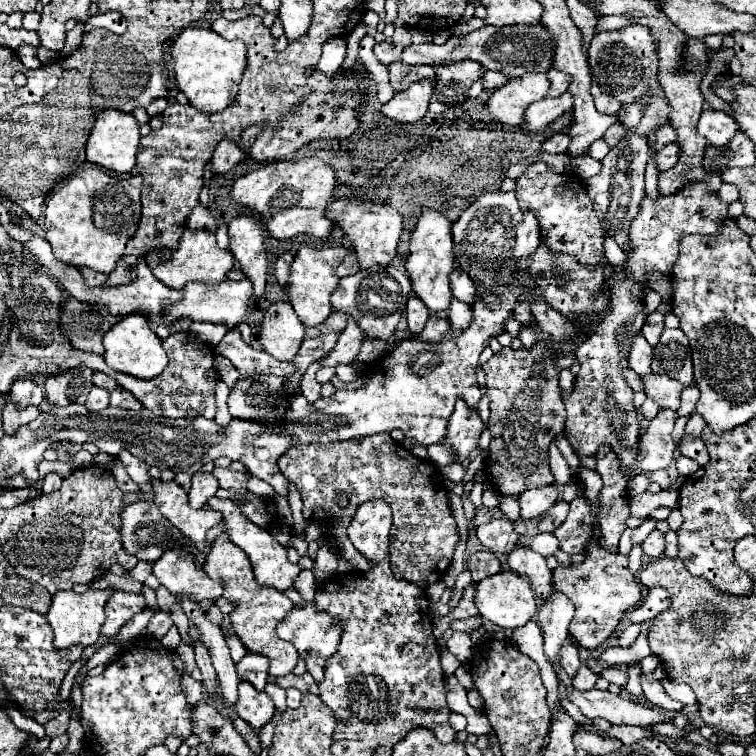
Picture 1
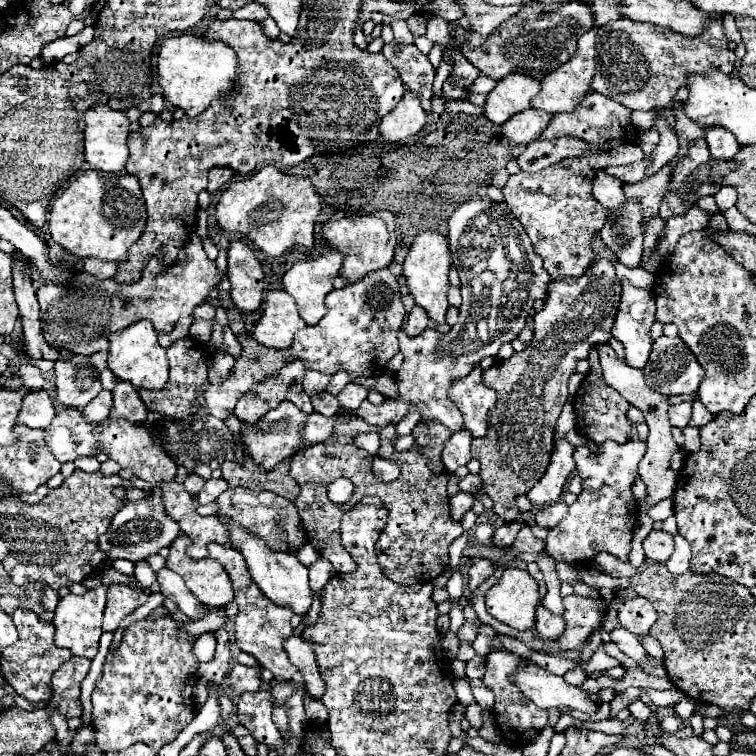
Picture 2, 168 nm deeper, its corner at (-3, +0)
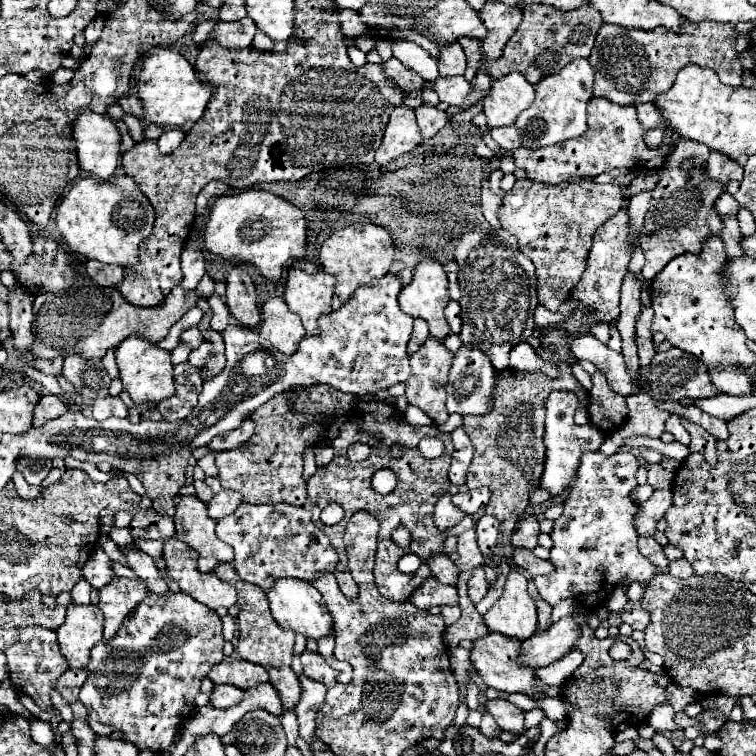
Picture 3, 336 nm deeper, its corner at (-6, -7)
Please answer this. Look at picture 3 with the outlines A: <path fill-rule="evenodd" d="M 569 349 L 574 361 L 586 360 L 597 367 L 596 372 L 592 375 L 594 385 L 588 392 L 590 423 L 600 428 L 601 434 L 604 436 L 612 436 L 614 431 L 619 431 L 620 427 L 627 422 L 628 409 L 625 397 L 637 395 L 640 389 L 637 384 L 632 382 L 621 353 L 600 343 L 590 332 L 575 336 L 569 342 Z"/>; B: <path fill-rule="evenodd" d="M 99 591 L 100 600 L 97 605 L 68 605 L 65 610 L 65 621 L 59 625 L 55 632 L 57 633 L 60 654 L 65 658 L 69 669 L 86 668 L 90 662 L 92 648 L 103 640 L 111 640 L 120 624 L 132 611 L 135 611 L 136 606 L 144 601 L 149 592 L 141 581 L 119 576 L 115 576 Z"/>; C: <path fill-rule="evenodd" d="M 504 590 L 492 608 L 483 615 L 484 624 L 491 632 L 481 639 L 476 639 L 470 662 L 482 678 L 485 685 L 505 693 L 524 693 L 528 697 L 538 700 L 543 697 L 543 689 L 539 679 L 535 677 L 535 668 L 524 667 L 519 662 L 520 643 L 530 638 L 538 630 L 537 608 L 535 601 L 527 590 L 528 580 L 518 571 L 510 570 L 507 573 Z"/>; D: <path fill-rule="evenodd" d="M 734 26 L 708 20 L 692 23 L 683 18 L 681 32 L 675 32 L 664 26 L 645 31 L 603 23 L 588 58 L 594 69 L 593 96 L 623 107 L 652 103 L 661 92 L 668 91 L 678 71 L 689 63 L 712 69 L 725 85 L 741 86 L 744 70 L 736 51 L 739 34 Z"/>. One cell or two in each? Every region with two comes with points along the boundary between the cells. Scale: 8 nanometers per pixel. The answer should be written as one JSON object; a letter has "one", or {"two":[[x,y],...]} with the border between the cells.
{"A":{"two":[[597,370],[603,374],[607,383],[624,398]]},"B":{"two":[[97,605],[98,610],[103,615],[103,639]]},"C":{"two":[[491,632],[506,637],[520,641]]},"D":"one"}

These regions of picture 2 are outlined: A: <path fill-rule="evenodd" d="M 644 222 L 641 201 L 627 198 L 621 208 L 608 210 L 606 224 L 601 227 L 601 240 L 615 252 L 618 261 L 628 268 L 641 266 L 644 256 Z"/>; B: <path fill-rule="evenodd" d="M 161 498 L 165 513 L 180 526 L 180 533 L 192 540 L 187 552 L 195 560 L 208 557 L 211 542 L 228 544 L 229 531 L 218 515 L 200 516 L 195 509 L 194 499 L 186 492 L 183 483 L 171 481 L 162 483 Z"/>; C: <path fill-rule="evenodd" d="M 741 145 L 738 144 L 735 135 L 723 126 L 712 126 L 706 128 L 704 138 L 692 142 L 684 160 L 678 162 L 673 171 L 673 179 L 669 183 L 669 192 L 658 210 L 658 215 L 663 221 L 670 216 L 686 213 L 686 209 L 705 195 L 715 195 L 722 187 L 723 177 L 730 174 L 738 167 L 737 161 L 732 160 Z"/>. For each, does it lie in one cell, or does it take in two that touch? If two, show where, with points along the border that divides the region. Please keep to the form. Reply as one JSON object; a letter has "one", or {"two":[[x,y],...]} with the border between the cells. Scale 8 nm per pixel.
{"A":"one","B":"one","C":{"two":[[704,138],[708,150],[716,159],[731,159]]}}

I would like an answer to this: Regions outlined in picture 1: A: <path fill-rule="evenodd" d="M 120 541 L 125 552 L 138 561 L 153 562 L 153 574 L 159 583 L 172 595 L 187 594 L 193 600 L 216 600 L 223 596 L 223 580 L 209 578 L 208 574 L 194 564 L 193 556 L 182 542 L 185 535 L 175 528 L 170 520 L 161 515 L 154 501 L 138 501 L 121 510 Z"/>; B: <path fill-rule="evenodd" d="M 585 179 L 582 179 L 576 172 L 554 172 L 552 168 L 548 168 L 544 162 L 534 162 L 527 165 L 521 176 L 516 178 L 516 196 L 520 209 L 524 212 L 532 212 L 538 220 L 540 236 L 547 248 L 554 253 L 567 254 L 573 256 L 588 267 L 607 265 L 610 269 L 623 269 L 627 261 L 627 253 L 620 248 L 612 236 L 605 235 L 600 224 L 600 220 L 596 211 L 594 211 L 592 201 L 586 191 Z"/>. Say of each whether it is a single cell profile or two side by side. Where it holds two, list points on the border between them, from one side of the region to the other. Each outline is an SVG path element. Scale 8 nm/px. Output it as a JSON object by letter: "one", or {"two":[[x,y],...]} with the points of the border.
{"A":{"two":[[186,547],[172,547],[153,562]]},"B":{"two":[[605,235],[603,245],[608,265]]}}

